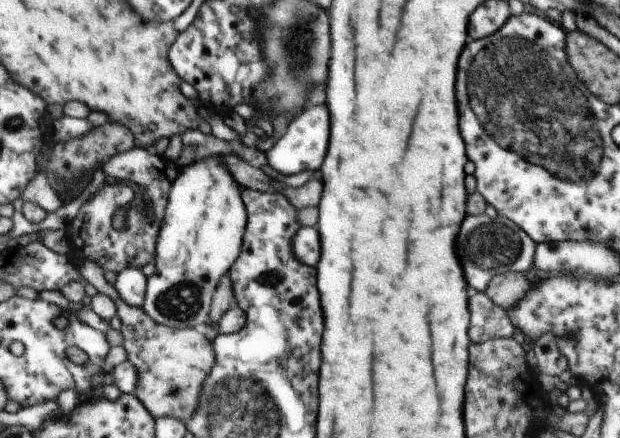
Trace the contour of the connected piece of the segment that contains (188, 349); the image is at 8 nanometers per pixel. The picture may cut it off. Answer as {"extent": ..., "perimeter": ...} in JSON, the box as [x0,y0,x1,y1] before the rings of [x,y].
{"extent":[78,254,215,422],"perimeter":[[[89,254],[78,268],[83,282],[88,282],[98,293],[113,298],[117,315],[121,320],[122,346],[127,352],[127,360],[136,367],[138,375],[135,395],[152,416],[172,417],[185,422],[195,412],[204,379],[215,361],[213,343],[204,334],[192,328],[168,328],[158,324],[142,308],[128,306],[116,292],[114,285],[105,279],[105,270]]]}

